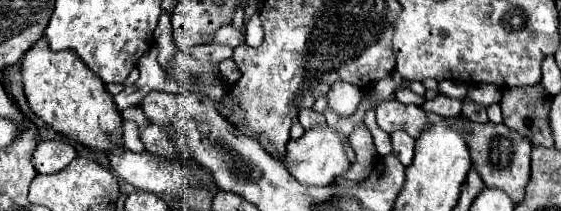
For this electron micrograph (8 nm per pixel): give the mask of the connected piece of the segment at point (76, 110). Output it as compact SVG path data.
M38 40L22 60L22 82L32 112L52 126L60 136L84 144L92 152L108 154L116 146L124 146L122 118L108 94L104 82L86 68L86 64L72 52L52 52L46 40Z

